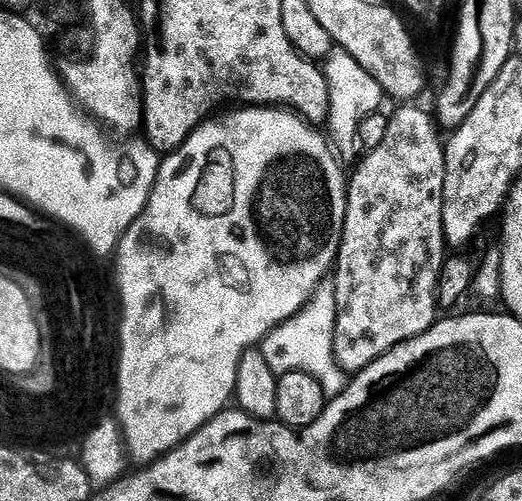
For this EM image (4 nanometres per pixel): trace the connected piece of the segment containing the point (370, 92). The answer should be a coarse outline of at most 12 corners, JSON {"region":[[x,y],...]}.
{"region":[[333,50],[326,135],[341,164],[358,159],[359,126],[386,94],[350,53]]}

